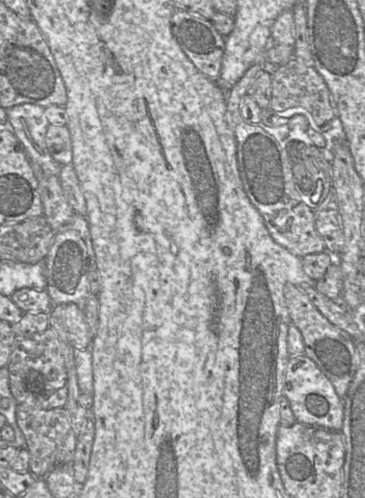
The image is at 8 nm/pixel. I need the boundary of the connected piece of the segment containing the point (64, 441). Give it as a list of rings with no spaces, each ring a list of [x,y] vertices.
[[[19,404],[16,409],[16,422],[25,437],[26,450],[30,454],[28,472],[37,478],[45,478],[56,467],[71,465],[77,436],[72,430],[70,415],[65,408],[43,410]]]

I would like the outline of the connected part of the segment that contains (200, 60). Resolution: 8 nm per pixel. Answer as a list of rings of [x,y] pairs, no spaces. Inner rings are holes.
[[[176,10],[171,17],[171,31],[181,50],[195,68],[210,80],[220,77],[225,51],[225,37],[220,34],[213,23],[199,15]]]

